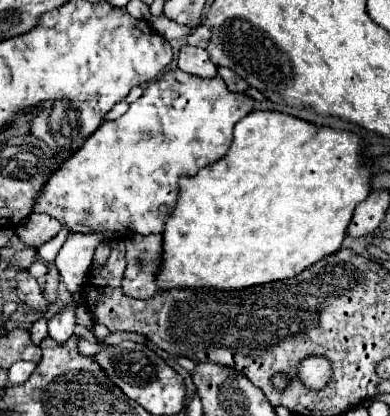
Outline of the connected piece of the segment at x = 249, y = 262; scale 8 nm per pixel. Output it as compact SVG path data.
M251 111L235 125L229 153L181 181L179 205L163 231L165 253L159 289L245 289L295 277L319 259L339 251L355 207L373 189L373 169L367 165L363 147L363 137L345 129L315 125L279 111Z

